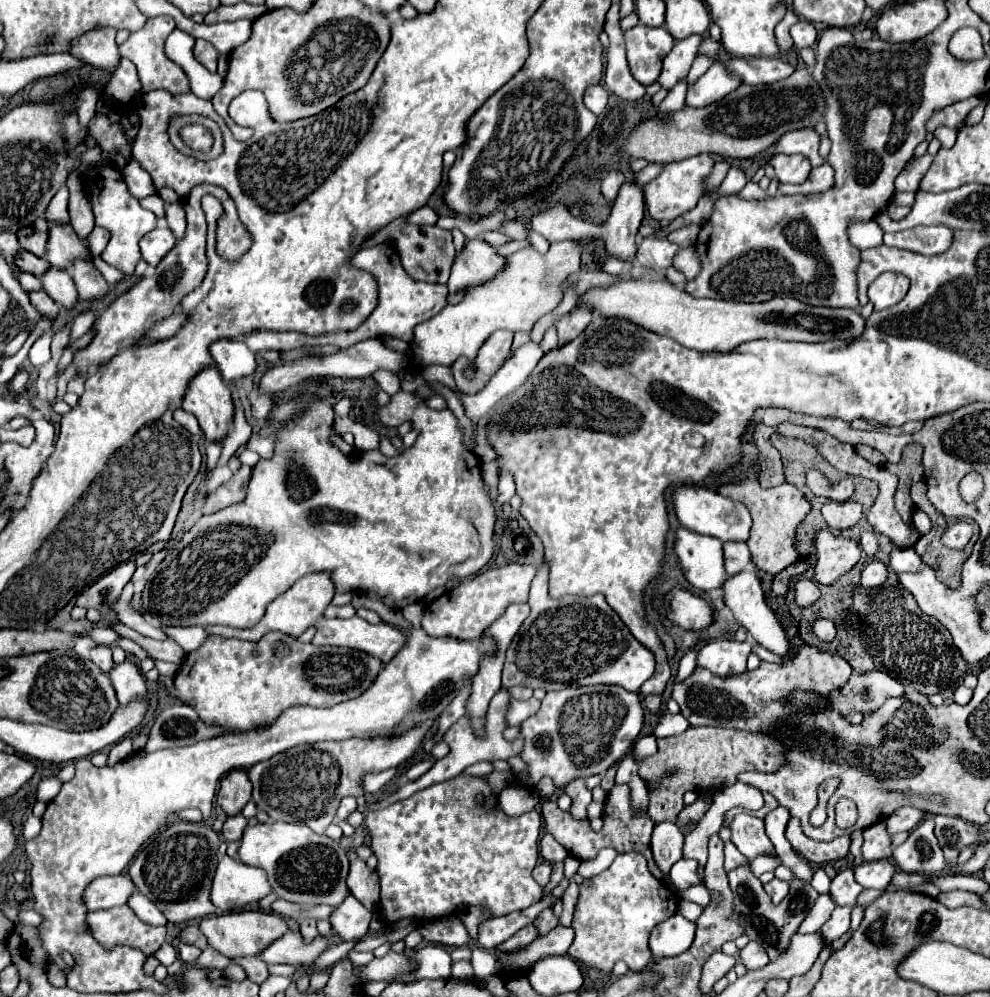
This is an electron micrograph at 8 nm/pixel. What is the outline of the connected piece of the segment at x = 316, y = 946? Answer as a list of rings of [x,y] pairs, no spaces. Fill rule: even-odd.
[[[288,932],[278,938],[268,950],[258,954],[266,964],[292,964],[292,966],[312,966],[316,958],[330,946],[330,938],[316,936],[312,942],[304,942],[300,932]]]

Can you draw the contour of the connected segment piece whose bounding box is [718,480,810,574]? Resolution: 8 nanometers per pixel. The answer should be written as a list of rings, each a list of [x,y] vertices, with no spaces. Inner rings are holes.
[[[746,480],[742,484],[726,484],[718,492],[722,496],[728,496],[732,500],[742,502],[750,510],[752,532],[750,532],[748,548],[752,552],[752,562],[754,562],[756,568],[760,568],[764,572],[770,572],[770,574],[778,574],[784,568],[788,568],[788,566],[792,566],[794,562],[800,560],[800,554],[794,546],[796,526],[804,520],[810,506],[808,506],[806,496],[800,490],[796,490],[796,486],[782,484],[782,486],[776,486],[776,488],[764,490],[762,486],[758,486],[756,480]]]

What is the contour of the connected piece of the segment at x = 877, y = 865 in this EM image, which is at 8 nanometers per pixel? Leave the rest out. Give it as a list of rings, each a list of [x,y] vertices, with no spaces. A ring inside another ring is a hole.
[[[876,860],[876,862],[864,862],[864,864],[856,866],[854,878],[864,888],[884,890],[890,884],[890,878],[892,878],[894,872],[896,872],[896,868],[894,868],[892,862]]]

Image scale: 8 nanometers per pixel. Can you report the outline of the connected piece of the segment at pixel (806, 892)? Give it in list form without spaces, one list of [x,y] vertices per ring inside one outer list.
[[[740,866],[732,872],[728,872],[730,878],[730,888],[734,892],[734,910],[736,910],[736,920],[738,924],[744,928],[746,936],[760,942],[760,946],[764,946],[764,950],[768,952],[770,958],[776,958],[778,954],[782,954],[784,948],[788,948],[790,938],[796,932],[796,926],[800,926],[800,922],[806,918],[808,910],[814,906],[814,900],[818,898],[818,892],[804,880],[798,880],[798,890],[796,890],[796,898],[788,898],[788,902],[780,902],[780,906],[772,904],[768,894],[762,888],[762,882],[750,872],[748,866]]]

